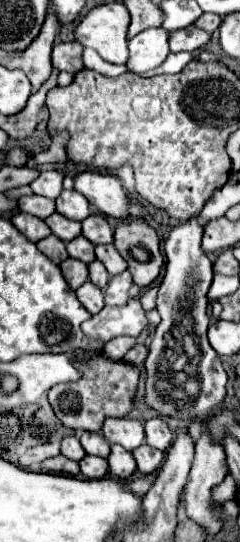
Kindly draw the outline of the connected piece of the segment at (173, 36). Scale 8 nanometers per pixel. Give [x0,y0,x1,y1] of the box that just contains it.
[170,26,212,52]

